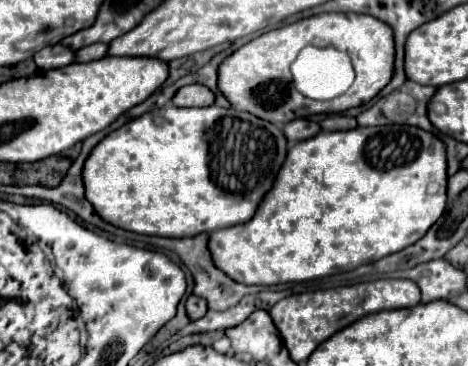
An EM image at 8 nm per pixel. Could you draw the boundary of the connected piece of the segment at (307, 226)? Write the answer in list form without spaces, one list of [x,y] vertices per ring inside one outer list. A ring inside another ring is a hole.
[[[385,125],[385,127],[355,127],[351,131],[333,131],[333,133],[319,133],[311,139],[305,139],[297,143],[295,147],[289,149],[287,159],[277,175],[277,181],[273,189],[265,195],[265,201],[261,203],[257,215],[235,227],[225,227],[219,229],[211,235],[209,239],[209,251],[213,255],[213,261],[223,273],[227,273],[233,281],[245,283],[245,285],[277,285],[277,283],[299,283],[299,281],[309,281],[317,277],[327,277],[335,273],[345,273],[351,271],[359,265],[367,265],[373,261],[379,261],[391,253],[397,253],[415,241],[419,241],[429,227],[443,215],[447,207],[447,151],[445,143],[435,137],[429,131],[423,131],[421,127],[413,125]]]

